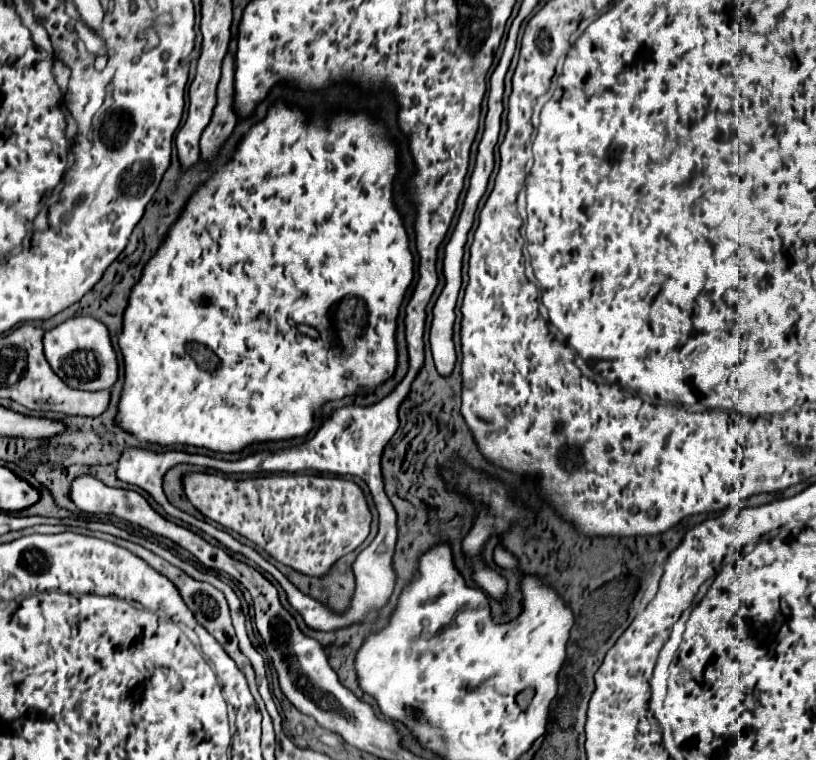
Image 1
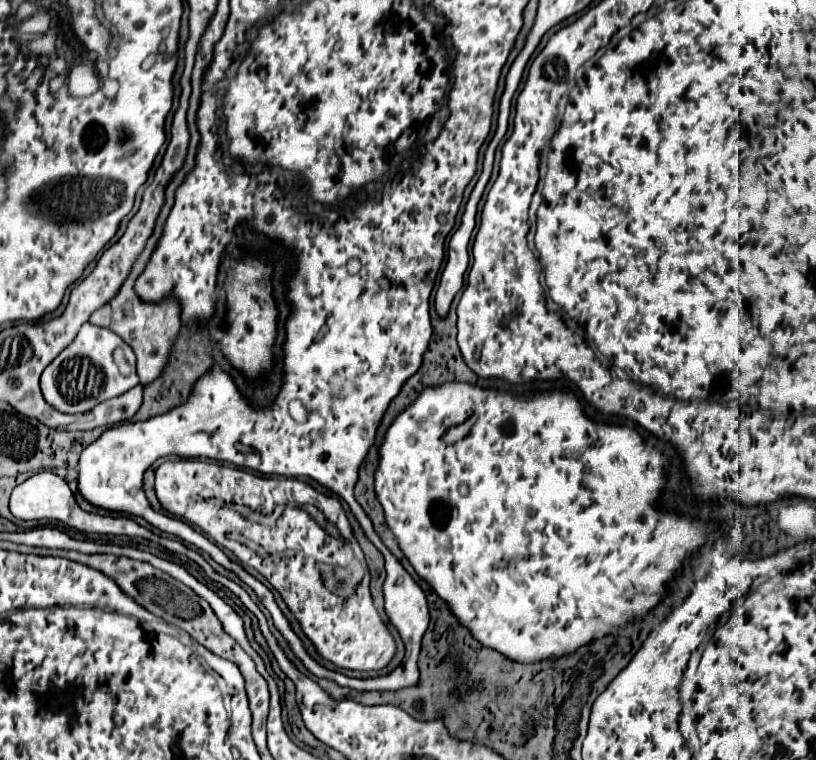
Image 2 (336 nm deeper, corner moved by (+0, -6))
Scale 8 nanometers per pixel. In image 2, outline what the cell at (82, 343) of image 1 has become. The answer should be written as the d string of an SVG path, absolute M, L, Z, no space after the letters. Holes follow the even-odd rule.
M86 322L80 328L74 342L68 348L64 348L46 366L46 370L42 372L42 378L40 378L40 388L42 388L46 402L52 408L56 408L58 412L80 414L80 412L92 410L94 406L98 406L104 400L110 400L114 396L128 392L138 382L140 380L136 376L136 358L134 358L134 352L130 350L130 346L126 342L122 342L122 338L118 338L114 332ZM116 350L124 352L124 358L130 364L130 374L122 374L118 364L114 362Z

